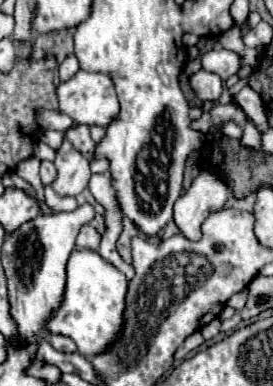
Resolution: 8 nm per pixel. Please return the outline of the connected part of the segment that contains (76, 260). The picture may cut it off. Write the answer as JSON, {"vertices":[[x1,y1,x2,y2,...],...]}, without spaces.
{"vertices":[[73,250,67,264,65,298,53,320,47,324,47,330,73,338,79,354,91,358,95,352,103,352,103,348,115,340,115,332,119,332,119,324,123,324,125,294,127,278,115,266,105,262,97,252]]}

